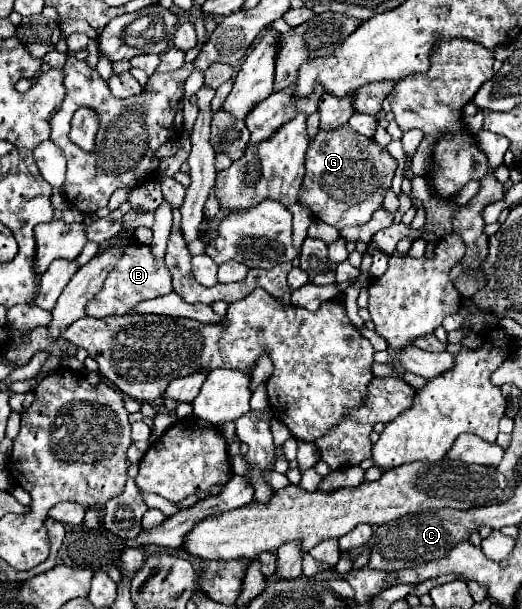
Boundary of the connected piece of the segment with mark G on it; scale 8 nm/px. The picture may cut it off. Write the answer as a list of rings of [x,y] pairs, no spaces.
[[[336,127],[336,131],[318,129],[306,153],[306,175],[298,201],[306,205],[316,219],[336,229],[346,225],[364,225],[372,219],[372,213],[382,207],[396,169],[398,163],[386,147],[380,147],[374,139],[352,131],[352,127]]]

